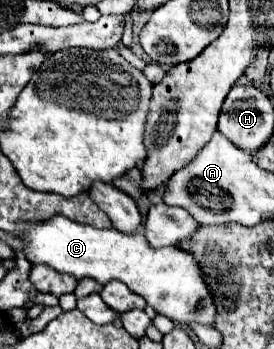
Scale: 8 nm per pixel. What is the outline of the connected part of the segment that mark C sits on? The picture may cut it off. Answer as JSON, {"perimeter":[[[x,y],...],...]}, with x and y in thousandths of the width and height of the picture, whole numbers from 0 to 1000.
{"perimeter":[[[197,619],[146,642],[102,642],[88,676],[73,682],[88,728],[117,756],[175,756],[212,779],[241,779],[292,797],[343,797],[365,814],[401,802],[453,808],[482,837],[526,848],[526,860],[591,905],[650,928],[730,923],[774,934],[781,865],[745,814],[745,791],[701,728],[613,705],[547,711],[518,670],[453,670],[416,653],[350,659],[314,642],[263,636],[234,619]]]}

